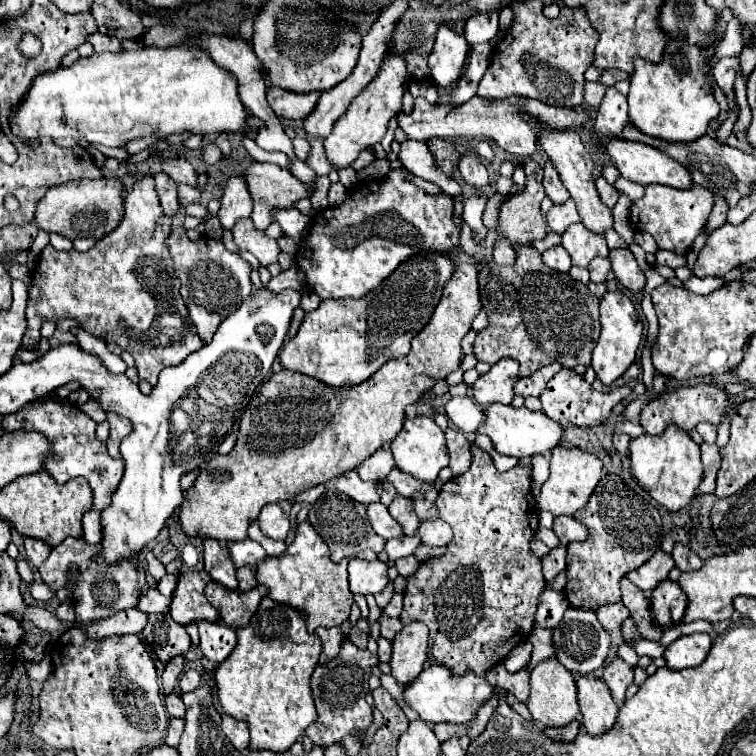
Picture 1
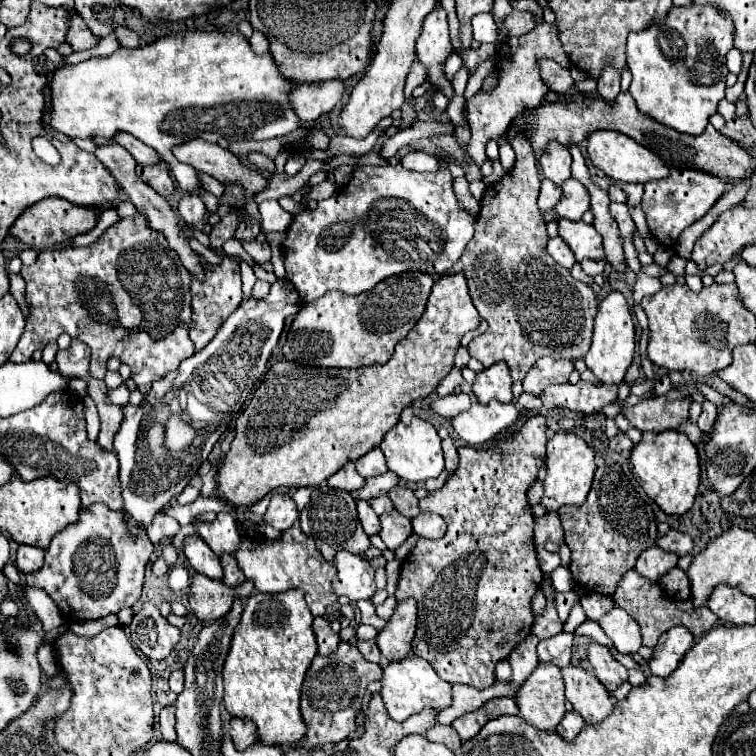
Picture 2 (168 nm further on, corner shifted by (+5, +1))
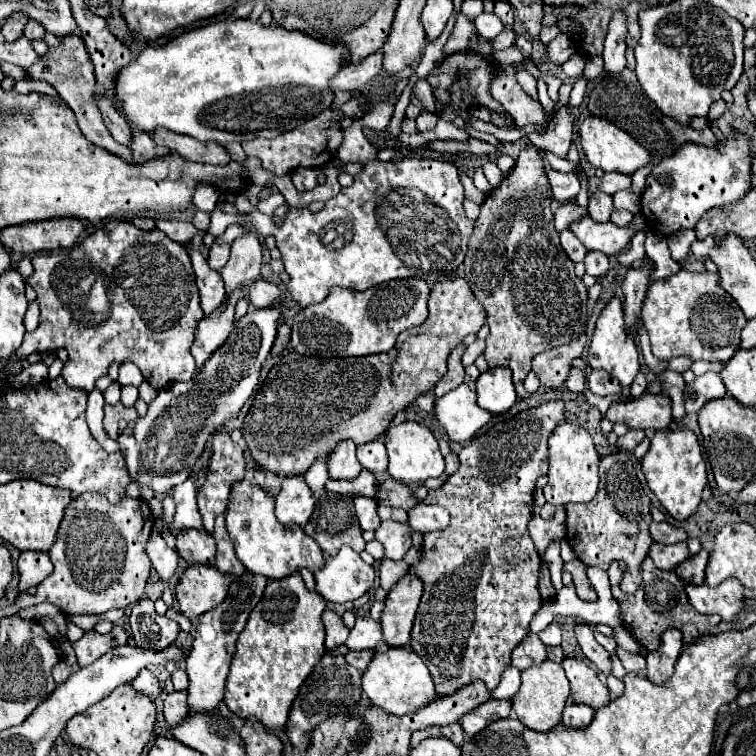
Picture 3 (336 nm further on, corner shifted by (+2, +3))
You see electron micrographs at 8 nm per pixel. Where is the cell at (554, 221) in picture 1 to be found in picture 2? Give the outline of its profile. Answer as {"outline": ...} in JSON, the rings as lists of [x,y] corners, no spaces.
{"outline":[[[569,177],[563,183],[563,195],[559,205],[553,209],[557,219],[571,219],[571,221],[579,221],[581,215],[589,209],[589,191],[583,183],[579,183],[577,179]]]}

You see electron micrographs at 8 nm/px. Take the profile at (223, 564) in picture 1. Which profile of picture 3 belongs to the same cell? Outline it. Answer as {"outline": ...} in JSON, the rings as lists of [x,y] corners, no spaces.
{"outline":[[[196,529],[180,531],[176,535],[176,551],[190,565],[194,563],[214,565],[216,561],[216,545],[212,535],[206,531],[196,531]]]}

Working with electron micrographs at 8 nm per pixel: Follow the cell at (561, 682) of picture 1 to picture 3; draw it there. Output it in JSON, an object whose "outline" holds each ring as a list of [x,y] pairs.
{"outline":[[[544,661],[538,667],[522,671],[522,687],[512,699],[512,709],[514,709],[514,715],[528,729],[548,731],[562,721],[562,711],[564,711],[568,695],[570,695],[570,685],[568,685],[568,679],[564,675],[562,665],[552,663],[552,661]]]}

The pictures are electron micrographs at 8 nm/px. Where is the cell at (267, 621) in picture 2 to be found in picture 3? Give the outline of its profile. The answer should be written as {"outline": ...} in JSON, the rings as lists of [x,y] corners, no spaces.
{"outline":[[[294,573],[280,581],[270,581],[260,603],[250,613],[246,629],[240,633],[236,641],[236,653],[232,657],[232,667],[226,681],[224,703],[226,707],[242,719],[256,719],[270,731],[284,731],[288,725],[290,705],[296,699],[296,693],[304,679],[310,675],[312,667],[322,659],[326,653],[324,647],[324,625],[322,625],[322,611],[326,609],[326,601],[306,589],[302,575]]]}

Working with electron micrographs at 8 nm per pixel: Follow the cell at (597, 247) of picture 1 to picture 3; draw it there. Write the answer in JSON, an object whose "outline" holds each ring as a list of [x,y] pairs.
{"outline":[[[588,215],[570,225],[570,231],[582,241],[588,251],[602,251],[608,257],[622,251],[638,229],[644,229],[644,221],[640,215],[636,215],[634,223],[626,229],[620,229],[612,223],[594,223]]]}

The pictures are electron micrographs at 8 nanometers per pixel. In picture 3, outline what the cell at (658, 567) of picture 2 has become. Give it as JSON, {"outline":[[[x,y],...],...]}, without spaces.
{"outline":[[[652,543],[650,553],[648,553],[658,569],[672,571],[676,565],[688,559],[688,547],[686,543],[674,543],[674,545],[662,545],[662,543]]]}

